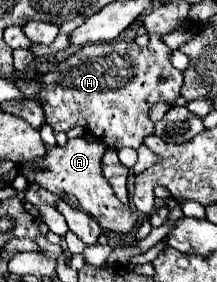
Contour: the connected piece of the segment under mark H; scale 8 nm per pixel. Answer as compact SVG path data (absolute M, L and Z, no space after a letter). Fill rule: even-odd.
M162 34L150 36L150 44L146 48L140 48L136 42L96 42L82 46L78 52L74 52L70 58L62 60L60 66L48 74L40 74L44 82L44 92L40 92L36 98L42 102L42 108L46 112L46 122L54 128L54 132L68 132L72 126L88 128L92 136L102 140L108 148L120 150L124 146L128 148L140 148L144 144L146 136L154 134L154 122L150 120L150 108L158 102L174 104L180 96L182 86L182 72L176 70L170 64L172 48L162 40Z

